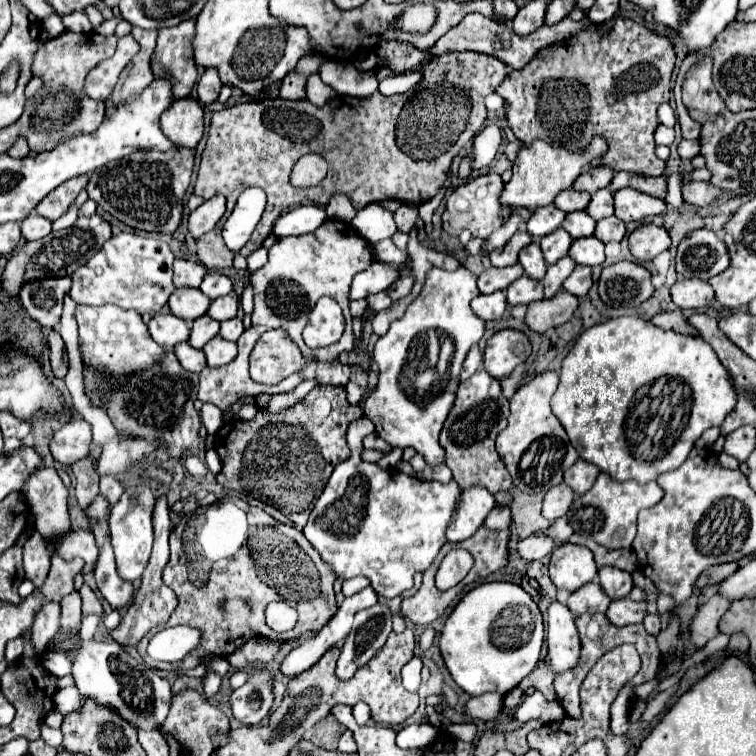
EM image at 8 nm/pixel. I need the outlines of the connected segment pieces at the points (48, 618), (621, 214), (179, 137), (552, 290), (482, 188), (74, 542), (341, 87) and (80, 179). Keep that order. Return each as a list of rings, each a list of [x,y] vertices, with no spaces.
[[[47,604],[35,616],[35,624],[31,628],[31,644],[33,644],[33,650],[37,656],[47,652],[51,638],[59,630],[59,620],[61,620],[61,606],[59,604]]]
[[[621,188],[615,192],[615,216],[623,222],[643,220],[647,216],[657,216],[665,212],[665,202],[651,198],[633,188]]]
[[[193,96],[175,100],[161,114],[161,130],[177,146],[195,148],[203,136],[203,128],[203,106]]]
[[[563,256],[557,264],[547,266],[547,274],[543,278],[543,286],[545,286],[545,298],[553,298],[559,290],[563,280],[573,272],[575,262],[569,256]]]
[[[493,172],[477,176],[467,184],[461,184],[457,190],[453,190],[453,194],[447,200],[447,208],[443,212],[443,230],[447,234],[459,234],[461,230],[471,230],[473,236],[489,238],[495,230],[499,230],[507,222],[507,218],[513,212],[511,208],[499,202],[501,192],[503,192],[503,180],[499,174]]]
[[[73,530],[71,534],[67,534],[59,540],[59,554],[65,560],[79,556],[79,558],[85,560],[87,566],[93,566],[99,552],[97,552],[97,546],[95,546],[95,538],[91,538],[89,530]]]
[[[325,62],[319,70],[321,80],[329,84],[341,96],[357,96],[367,98],[377,92],[377,78],[375,74],[361,72],[353,64],[341,62]]]
[[[75,176],[67,182],[63,182],[61,186],[57,186],[55,190],[51,190],[51,194],[47,194],[37,206],[37,214],[49,218],[49,220],[57,220],[59,216],[63,216],[67,212],[67,208],[71,206],[71,202],[77,198],[77,194],[87,186],[87,176]]]

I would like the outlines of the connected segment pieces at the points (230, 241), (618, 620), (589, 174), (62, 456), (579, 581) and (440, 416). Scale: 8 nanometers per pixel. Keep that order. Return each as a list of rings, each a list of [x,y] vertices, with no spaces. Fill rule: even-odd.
[[[247,188],[233,210],[233,214],[225,222],[222,237],[227,248],[234,253],[233,266],[246,270],[247,261],[239,252],[249,241],[251,232],[255,230],[261,214],[265,210],[265,192],[259,188]]]
[[[619,598],[609,604],[607,618],[615,626],[627,626],[627,624],[637,624],[643,622],[647,616],[647,604],[645,602],[635,602],[631,598]]]
[[[597,166],[597,168],[587,168],[583,170],[583,174],[579,174],[579,178],[575,180],[573,188],[575,190],[585,190],[589,194],[593,194],[599,188],[605,188],[611,184],[613,180],[613,168],[611,166]]]
[[[73,416],[59,432],[55,432],[51,442],[51,454],[57,462],[71,466],[73,462],[87,458],[91,450],[91,424],[81,416]]]
[[[567,542],[553,550],[549,574],[557,588],[573,592],[583,584],[595,580],[597,566],[589,548]]]
[[[461,264],[457,270],[452,272],[441,270],[441,268],[431,268],[427,272],[419,298],[415,298],[407,306],[407,312],[403,314],[403,318],[391,324],[389,332],[377,340],[375,350],[373,350],[373,360],[377,362],[377,368],[379,368],[379,382],[375,390],[371,390],[363,402],[365,416],[371,418],[371,422],[375,424],[377,436],[381,436],[387,444],[399,446],[399,448],[413,446],[419,454],[423,454],[425,462],[431,466],[445,462],[443,448],[439,446],[439,432],[455,400],[461,364],[469,348],[477,344],[485,332],[485,322],[479,316],[475,316],[475,312],[469,306],[471,298],[475,298],[477,294],[479,294],[477,276],[465,264]],[[431,328],[443,330],[455,340],[455,356],[453,356],[449,371],[451,380],[447,382],[445,390],[433,400],[431,398],[409,398],[409,394],[403,390],[399,382],[403,364],[407,362],[409,344],[417,334],[427,332]]]

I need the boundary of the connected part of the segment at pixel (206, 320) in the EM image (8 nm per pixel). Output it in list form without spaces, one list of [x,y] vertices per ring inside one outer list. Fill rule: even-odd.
[[[201,316],[201,318],[193,320],[193,324],[191,324],[189,344],[193,348],[203,348],[217,334],[219,334],[219,322],[213,320],[213,318],[209,318],[209,316]]]

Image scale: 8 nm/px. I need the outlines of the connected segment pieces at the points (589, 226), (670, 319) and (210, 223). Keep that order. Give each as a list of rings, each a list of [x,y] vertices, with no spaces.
[[[579,210],[579,212],[571,212],[571,214],[565,216],[563,228],[565,228],[573,238],[585,238],[585,236],[591,236],[591,234],[593,234],[593,230],[595,230],[595,220],[593,220],[585,210]]]
[[[675,310],[675,312],[663,312],[663,314],[657,314],[651,318],[651,322],[663,330],[673,330],[673,332],[679,332],[679,334],[689,334],[689,336],[699,336],[699,330],[695,330],[687,318],[683,316],[681,310]]]
[[[213,196],[205,200],[197,210],[191,212],[189,216],[189,232],[199,238],[201,234],[207,234],[215,228],[219,218],[225,212],[225,198],[223,196]]]

